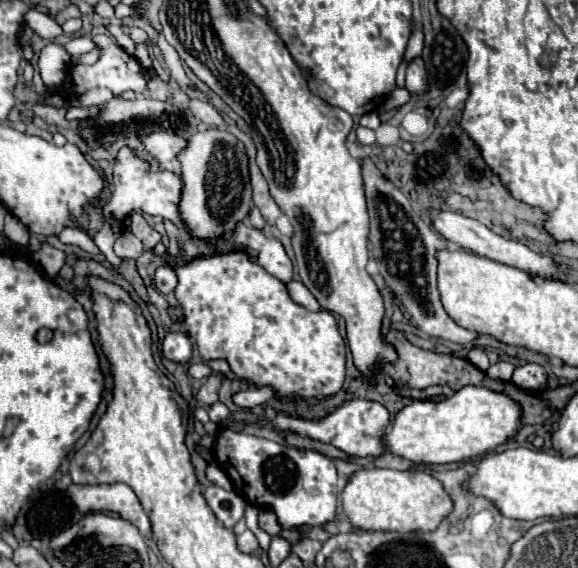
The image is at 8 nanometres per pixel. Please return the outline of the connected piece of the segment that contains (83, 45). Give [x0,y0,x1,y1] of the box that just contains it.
[66,36,96,58]

